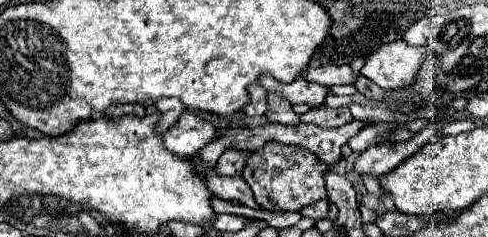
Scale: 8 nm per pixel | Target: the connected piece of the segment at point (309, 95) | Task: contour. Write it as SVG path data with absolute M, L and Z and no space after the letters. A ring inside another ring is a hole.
M261 76L259 84L263 88L267 88L269 92L279 92L283 94L291 104L307 104L311 108L317 108L325 102L325 96L329 92L329 88L321 86L321 84L313 84L309 80L305 80L303 76L299 76L299 80L285 84L275 80L273 76Z

